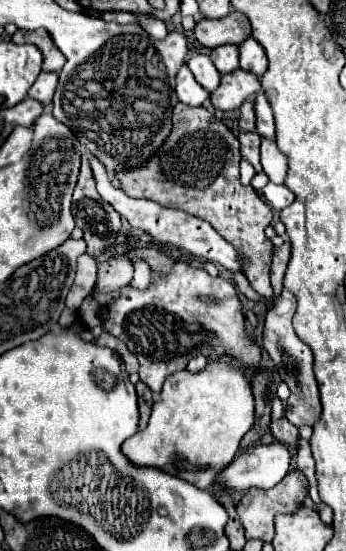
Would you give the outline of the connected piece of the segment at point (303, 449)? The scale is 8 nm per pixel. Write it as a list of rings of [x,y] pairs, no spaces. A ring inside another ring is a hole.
[[[299,436],[297,441],[297,468],[301,470],[309,481],[309,496],[316,504],[322,503],[317,487],[317,479],[315,474],[315,461],[312,456],[309,441]]]

